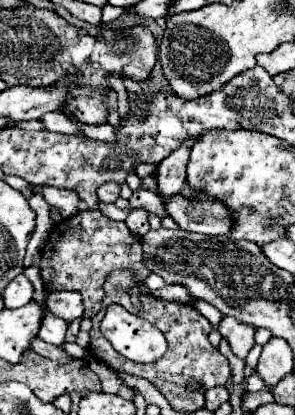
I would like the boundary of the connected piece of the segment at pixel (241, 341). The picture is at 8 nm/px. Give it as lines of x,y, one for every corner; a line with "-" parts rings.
230,316
222,318
220,322
220,334
230,342
230,348
238,358
246,358
246,354
254,346
254,332
256,330
252,326
238,322
236,318

